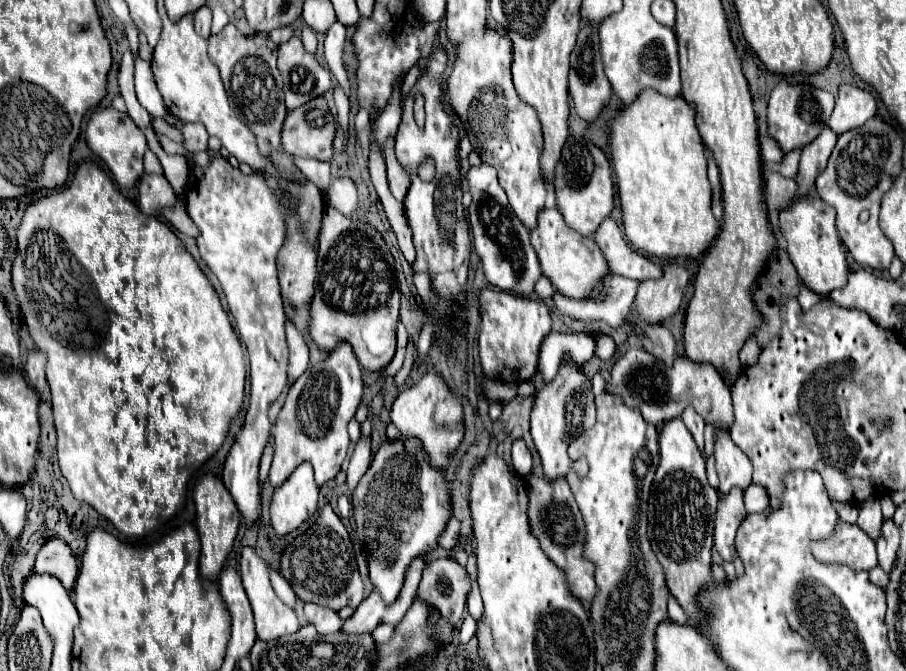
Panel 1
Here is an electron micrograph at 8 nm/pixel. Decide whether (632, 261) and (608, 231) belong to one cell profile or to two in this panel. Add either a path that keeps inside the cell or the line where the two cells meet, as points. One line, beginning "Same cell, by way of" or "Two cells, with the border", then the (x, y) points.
Same cell, by way of (616, 249)

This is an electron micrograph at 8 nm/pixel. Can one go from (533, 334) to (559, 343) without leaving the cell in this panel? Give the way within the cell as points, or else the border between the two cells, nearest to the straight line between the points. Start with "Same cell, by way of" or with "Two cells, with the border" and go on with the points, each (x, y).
Two cells, with the border (538, 371), (538, 361), (540, 358), (540, 349), (543, 340), (549, 335), (549, 332), (552, 332), (554, 329)

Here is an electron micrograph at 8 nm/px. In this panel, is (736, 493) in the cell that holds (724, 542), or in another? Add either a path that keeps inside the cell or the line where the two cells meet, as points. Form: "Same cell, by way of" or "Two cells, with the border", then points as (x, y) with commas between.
Same cell, by way of (721, 535)

